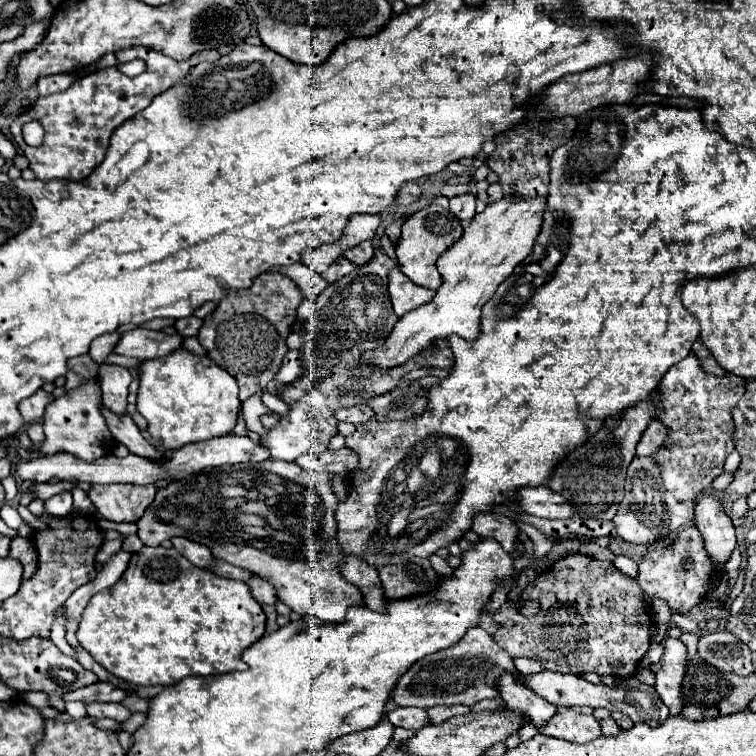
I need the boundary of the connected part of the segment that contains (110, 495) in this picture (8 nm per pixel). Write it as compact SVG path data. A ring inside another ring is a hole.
M96 484L88 496L106 520L130 523L142 518L144 510L156 496L156 488L132 484Z

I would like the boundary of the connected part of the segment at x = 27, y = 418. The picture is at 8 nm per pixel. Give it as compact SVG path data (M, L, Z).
M40 390L40 392L32 394L30 398L22 400L20 402L20 414L22 414L24 422L32 424L32 422L40 420L44 416L44 410L46 410L48 402L52 402L52 400L54 400L54 396L48 394L48 392L44 392L44 390Z

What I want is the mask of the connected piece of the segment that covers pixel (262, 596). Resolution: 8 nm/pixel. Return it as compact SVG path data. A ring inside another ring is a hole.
M250 576L250 580L246 582L250 586L250 594L260 602L260 604L276 604L276 592L272 588L272 584L266 578L260 576Z

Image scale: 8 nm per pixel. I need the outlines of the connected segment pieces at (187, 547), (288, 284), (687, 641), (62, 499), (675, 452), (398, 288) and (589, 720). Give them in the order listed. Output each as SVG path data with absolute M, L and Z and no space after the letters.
M172 538L172 544L182 556L186 556L198 568L208 568L208 564L212 562L213 556L207 546L186 540L186 538Z
M264 272L254 280L254 284L250 288L230 290L216 304L214 312L204 318L204 324L198 332L198 342L208 350L208 356L220 368L224 368L228 374L232 374L238 380L240 400L246 400L252 394L264 390L274 380L274 376L282 364L282 358L288 352L286 338L292 332L292 324L296 320L296 310L298 310L300 302L302 302L302 292L294 280L290 280L288 276L284 276L280 272Z
M683 633L682 641L686 645L688 650L688 657L691 659L697 653L698 641L701 634L700 633Z
M63 491L55 497L52 496L45 501L44 507L52 516L70 516L74 512L71 491Z
M694 354L674 364L664 374L652 404L658 406L654 420L660 420L668 428L668 436L652 454L652 460L666 462L662 468L662 482L676 500L694 500L724 472L724 460L734 450L730 412L738 398L742 398L744 386L746 382L738 376L706 374Z
M392 268L392 272L388 274L390 284L388 284L388 292L390 292L390 300L394 306L394 312L398 316L404 316L406 312L428 304L436 292L416 286L408 276L404 276L398 268Z
M560 708L556 716L544 724L542 734L568 742L590 742L602 736L600 724L594 716L578 714L568 708Z

